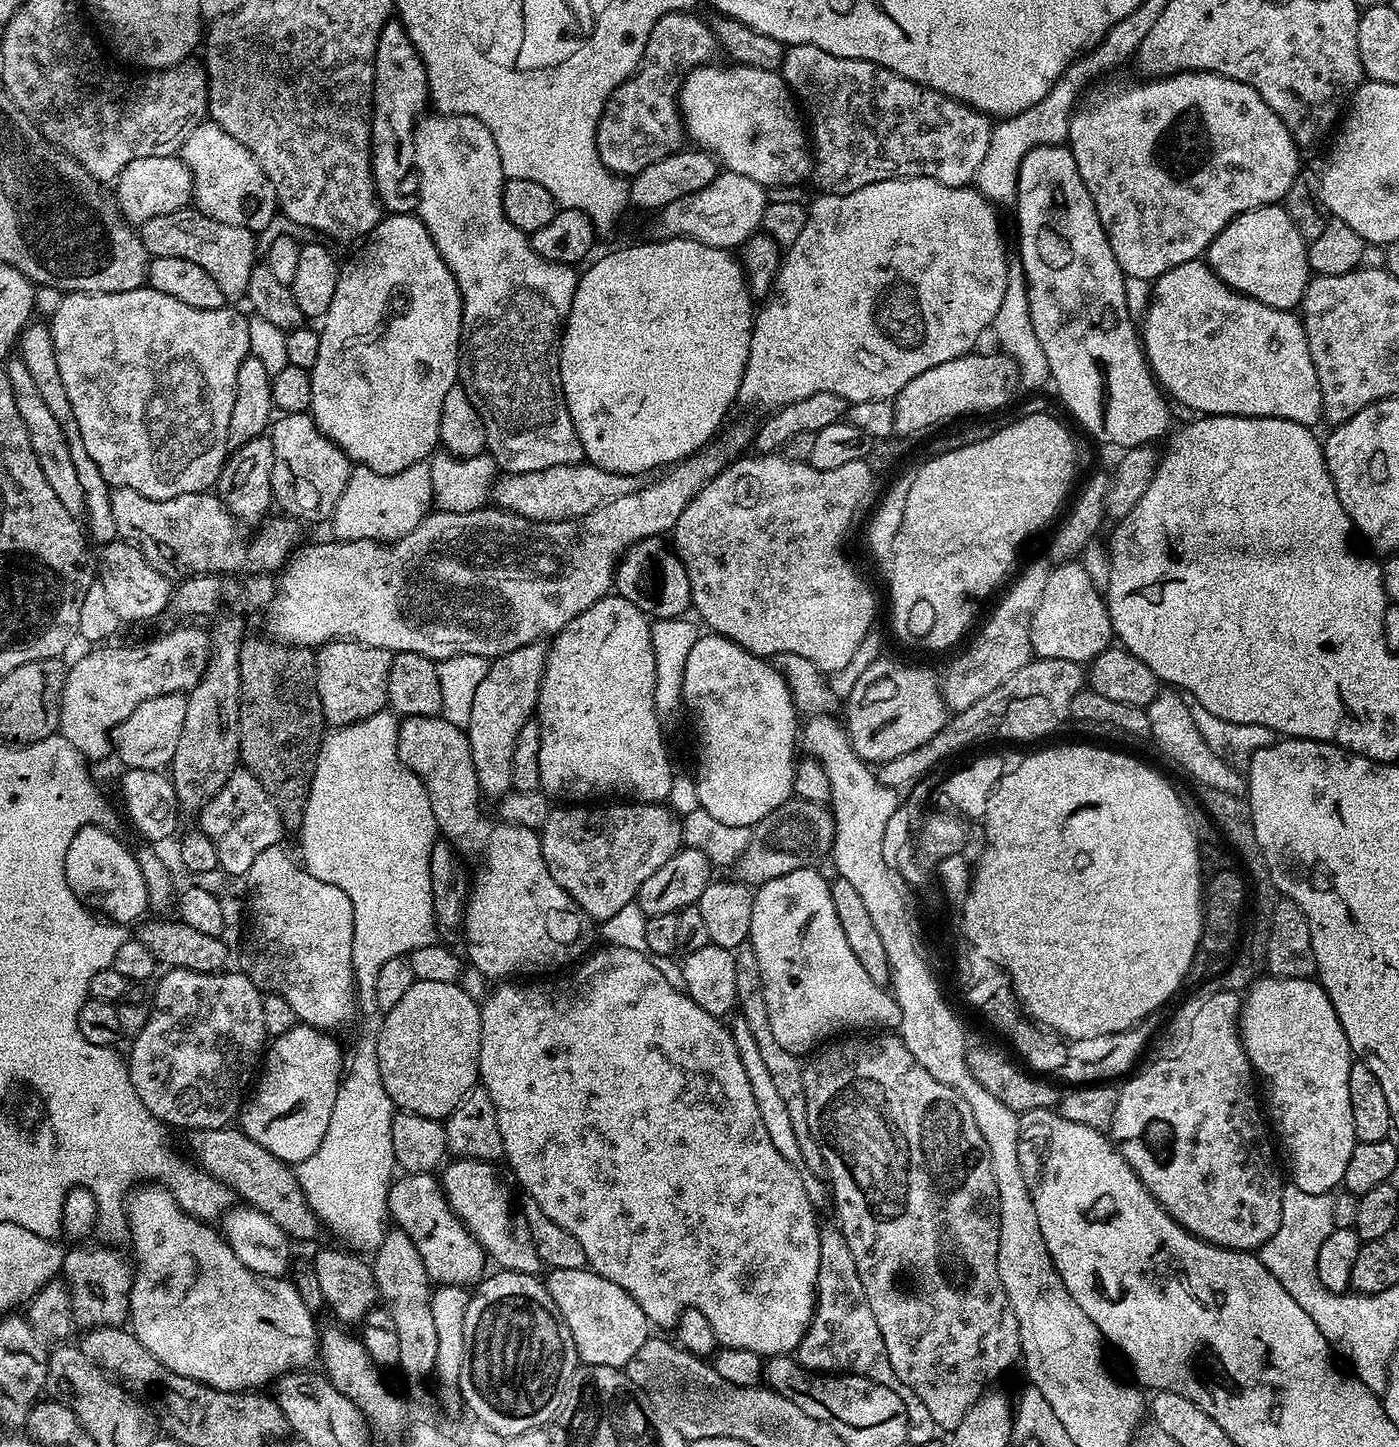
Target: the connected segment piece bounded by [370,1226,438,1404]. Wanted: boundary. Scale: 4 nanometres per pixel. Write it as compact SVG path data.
M389 1227L382 1242L374 1249L373 1256L376 1257L371 1257L370 1263L380 1300L383 1307L388 1309L388 1319L394 1322L394 1330L398 1330L398 1372L409 1384L409 1394L418 1403L428 1404L434 1396L428 1393L424 1383L433 1379L438 1358L438 1334L434 1327L434 1314L430 1310L433 1281L428 1279L426 1266L422 1266L418 1246L410 1242L401 1228Z

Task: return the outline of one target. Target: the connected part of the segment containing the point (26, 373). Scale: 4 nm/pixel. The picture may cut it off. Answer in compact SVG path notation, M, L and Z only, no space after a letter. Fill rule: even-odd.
M9 359L6 371L14 386L14 402L18 402L18 414L22 414L22 422L26 422L30 446L34 446L34 454L38 454L38 466L42 466L46 482L50 482L54 494L61 499L62 506L66 506L72 516L83 517L86 498L82 492L82 482L78 482L78 470L74 470L74 458L70 458L70 446L66 442L62 426L58 426L58 418L50 414L50 406L46 406L46 398L42 398L42 390L38 390L38 382L34 382L34 377L23 360Z

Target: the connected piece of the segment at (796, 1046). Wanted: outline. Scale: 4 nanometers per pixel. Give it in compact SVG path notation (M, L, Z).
M812 866L799 868L759 885L752 898L748 931L750 950L756 955L760 971L760 987L764 989L770 1031L774 1033L774 1039L778 1041L778 1046L782 1046L782 1050L798 1058L803 1057L803 1052L811 1053L829 1038L840 1034L835 1032L843 1028L896 1030L900 1027L900 1011L895 996L885 985L876 984L874 978L866 974L862 962L858 962L854 950L850 950L842 922L838 922L838 910L834 910L832 885L827 879L824 881L823 874L814 869Z

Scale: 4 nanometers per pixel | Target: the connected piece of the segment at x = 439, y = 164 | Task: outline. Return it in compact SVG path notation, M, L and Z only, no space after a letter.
M472 116L449 117L450 132L434 131L426 142L417 143L416 172L419 176L417 215L426 226L428 233L435 243L443 260L455 276L458 282L460 297L462 298L462 334L460 336L460 375L459 379L468 395L472 397L478 414L486 426L486 434L490 441L490 448L493 453L500 452L500 456L509 465L513 472L537 472L556 466L566 466L567 464L578 464L585 459L584 447L580 441L580 436L576 433L576 427L572 421L572 416L568 413L568 404L564 400L564 387L560 381L560 338L562 329L568 319L572 302L576 299L576 281L578 272L575 267L565 266L555 260L542 258L532 248L531 239L527 233L515 227L508 220L504 213L503 183L506 179L504 169L501 166L500 151L492 131L485 126L480 119Z

